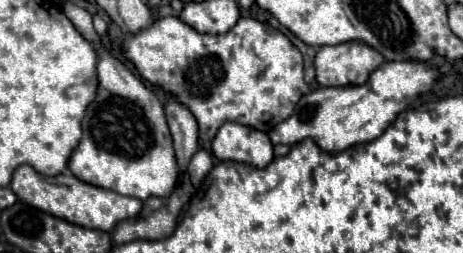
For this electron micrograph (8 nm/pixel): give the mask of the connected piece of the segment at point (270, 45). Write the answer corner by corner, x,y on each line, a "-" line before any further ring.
178,17
156,19
154,25
124,41
124,53
146,81
162,87
180,103
188,105
188,109
194,113
198,121
200,141
212,141
218,127
226,121
234,121
270,133
278,123
292,115
300,97
310,93
310,87
304,81
300,51
290,43
290,39
284,33
252,17
242,17
234,29
222,35
198,33

